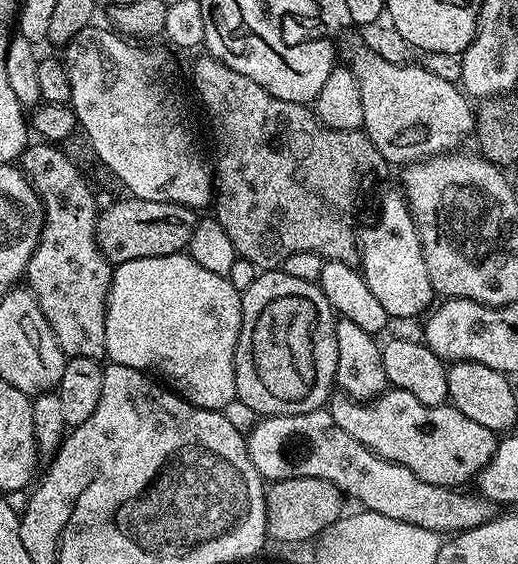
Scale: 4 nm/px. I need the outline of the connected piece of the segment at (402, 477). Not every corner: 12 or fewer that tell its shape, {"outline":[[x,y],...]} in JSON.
{"outline":[[327,409],[260,418],[264,480],[333,481],[360,508],[440,533],[497,514],[353,441]]}

